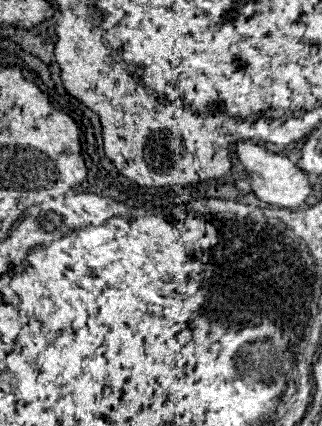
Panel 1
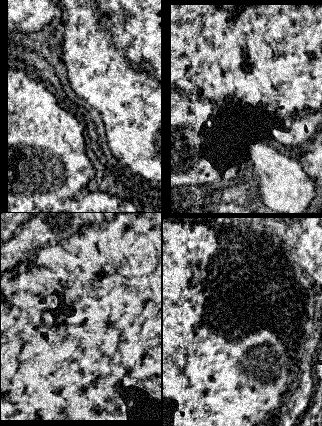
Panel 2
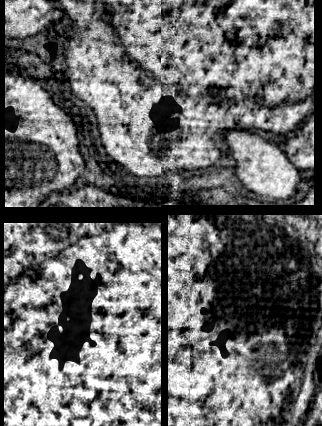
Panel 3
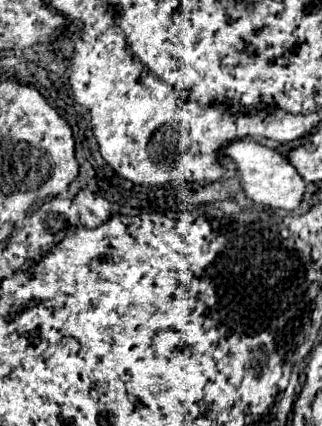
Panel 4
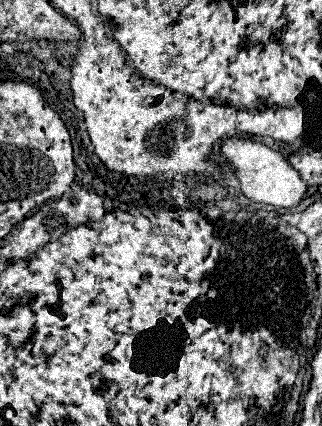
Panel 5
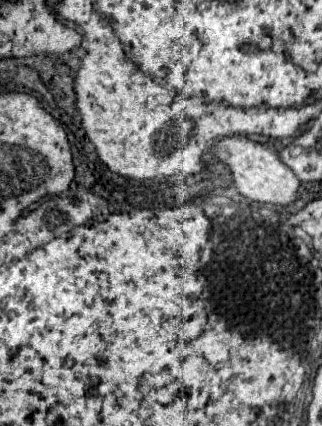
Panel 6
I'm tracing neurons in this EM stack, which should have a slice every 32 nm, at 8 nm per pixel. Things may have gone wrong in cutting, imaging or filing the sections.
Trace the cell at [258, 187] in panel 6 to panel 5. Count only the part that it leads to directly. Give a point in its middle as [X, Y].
[267, 178]

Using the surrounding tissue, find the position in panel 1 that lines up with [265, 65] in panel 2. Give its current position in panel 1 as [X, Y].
[264, 62]

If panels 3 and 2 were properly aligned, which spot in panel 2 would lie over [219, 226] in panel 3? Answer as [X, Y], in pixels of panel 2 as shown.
[214, 232]

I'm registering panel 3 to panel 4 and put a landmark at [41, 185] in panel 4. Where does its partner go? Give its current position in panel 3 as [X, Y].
[44, 182]

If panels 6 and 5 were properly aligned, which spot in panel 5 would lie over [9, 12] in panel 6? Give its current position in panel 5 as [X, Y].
[9, 0]

